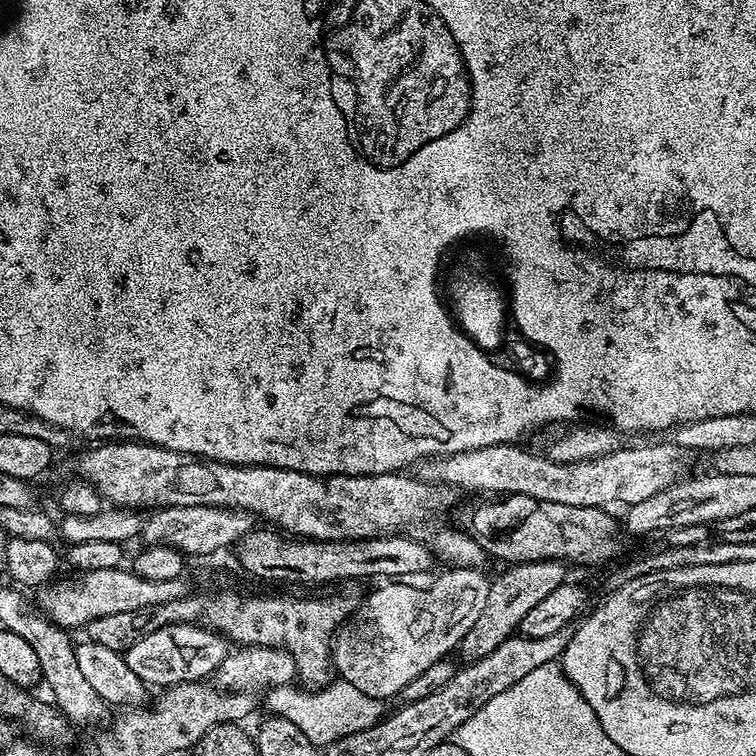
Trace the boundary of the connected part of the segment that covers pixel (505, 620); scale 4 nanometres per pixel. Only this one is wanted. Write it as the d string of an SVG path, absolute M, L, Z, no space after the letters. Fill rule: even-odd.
M532 560L526 563L513 564L505 567L504 572L495 580L489 583L489 588L486 596L485 605L482 606L482 611L478 614L477 621L470 630L466 632L463 639L458 645L460 654L463 654L466 660L480 660L490 654L491 651L496 650L502 642L511 637L520 627L521 620L526 616L527 611L535 604L542 602L551 591L556 590L558 586L567 581L567 572L570 571L567 563L561 560Z

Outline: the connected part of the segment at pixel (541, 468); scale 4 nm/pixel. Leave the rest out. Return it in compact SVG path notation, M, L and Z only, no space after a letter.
M671 442L665 444L640 444L637 448L622 446L605 456L590 458L573 464L563 464L548 459L547 455L538 456L520 448L519 443L495 444L478 450L466 450L453 456L441 456L420 461L415 465L414 475L418 480L428 484L448 484L457 490L466 488L470 492L488 492L484 494L507 494L510 496L527 496L532 502L562 502L562 506L594 506L608 508L612 504L627 506L642 502L645 498L666 490L685 475L688 468L689 453Z

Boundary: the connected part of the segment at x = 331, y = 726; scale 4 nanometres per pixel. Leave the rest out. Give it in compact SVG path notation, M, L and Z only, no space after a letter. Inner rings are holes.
M336 678L324 685L323 688L309 690L303 686L280 684L277 688L267 689L262 704L274 716L286 718L286 722L294 722L306 738L317 746L325 746L346 735L374 727L386 716L385 701L370 698L370 694L362 694L350 682Z

